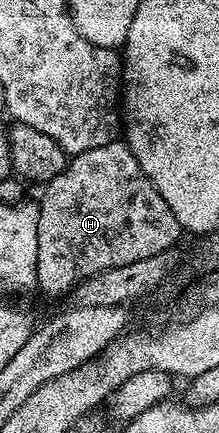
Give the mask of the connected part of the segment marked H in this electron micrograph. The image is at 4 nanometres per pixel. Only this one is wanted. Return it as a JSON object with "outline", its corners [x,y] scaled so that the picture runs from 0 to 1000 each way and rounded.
{"outline":[[[566,326],[452,335],[452,344],[397,344],[329,360],[301,374],[288,400],[201,425],[178,492],[178,594],[160,663],[205,681],[311,684],[356,654],[434,630],[470,630],[511,617],[580,612],[598,603],[653,603],[653,594],[708,594],[708,584],[795,577],[836,536],[799,497],[726,455],[726,436],[653,400],[635,372]]]}

